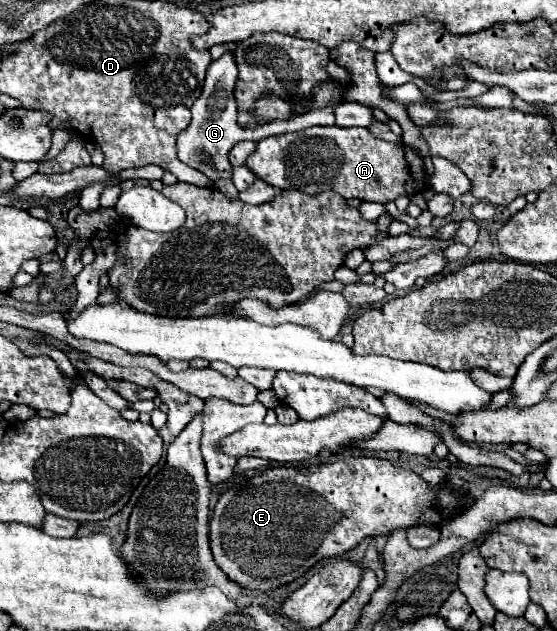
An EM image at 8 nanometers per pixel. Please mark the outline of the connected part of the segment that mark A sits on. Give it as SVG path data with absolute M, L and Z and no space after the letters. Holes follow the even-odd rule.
M311 126L293 134L269 136L257 142L257 150L247 158L247 168L267 184L281 190L301 190L319 194L333 190L343 198L361 198L365 202L387 204L397 196L419 194L427 188L423 174L423 158L405 144L391 144L375 138L367 128ZM287 152L289 152L289 184L287 184Z

